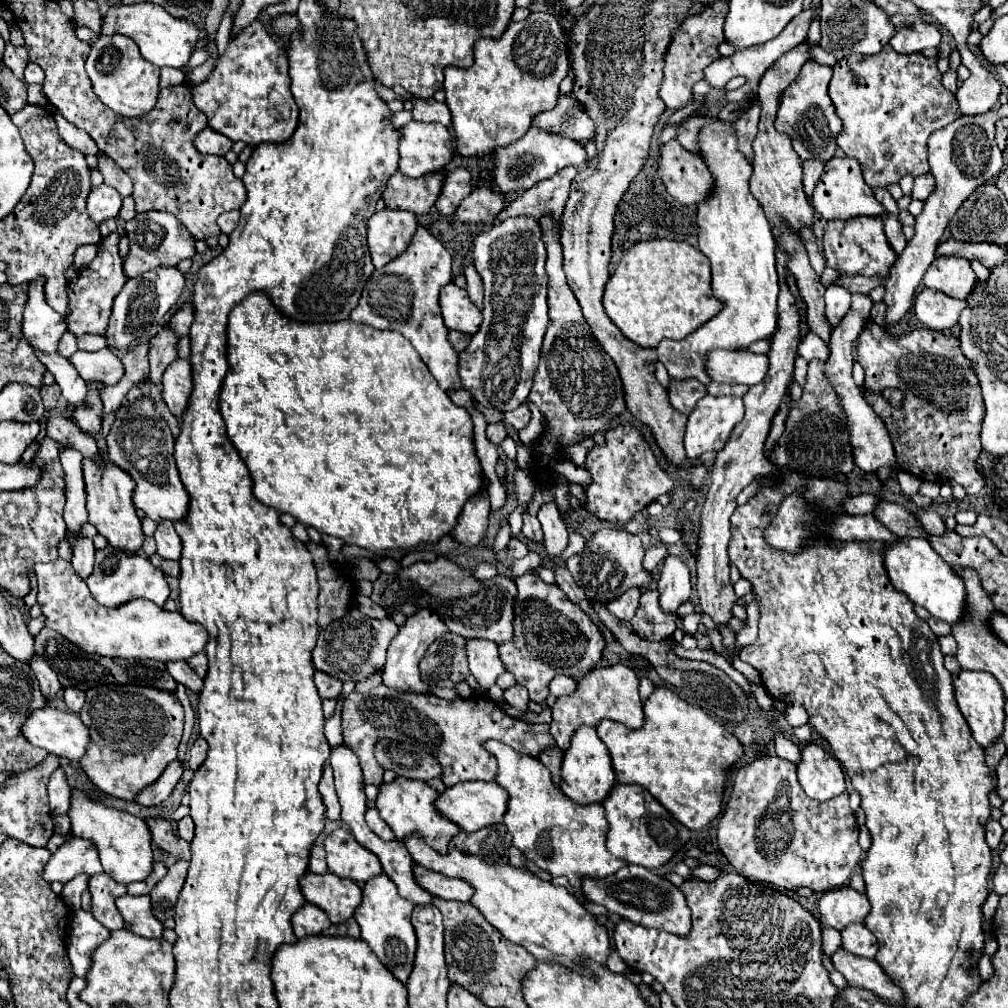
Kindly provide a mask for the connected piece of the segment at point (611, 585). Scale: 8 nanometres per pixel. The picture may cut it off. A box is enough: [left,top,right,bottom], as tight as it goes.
[566,529,652,603]

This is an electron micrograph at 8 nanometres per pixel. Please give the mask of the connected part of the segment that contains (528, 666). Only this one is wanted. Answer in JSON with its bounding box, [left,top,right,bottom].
[498,573,600,703]

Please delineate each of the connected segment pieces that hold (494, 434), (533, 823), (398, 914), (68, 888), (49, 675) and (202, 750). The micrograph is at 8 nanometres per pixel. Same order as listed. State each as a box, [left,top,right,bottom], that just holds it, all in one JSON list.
[[486,423,506,445],[486,741,624,881],[354,873,416,983],[60,875,88,909],[30,655,62,703],[188,737,208,771]]

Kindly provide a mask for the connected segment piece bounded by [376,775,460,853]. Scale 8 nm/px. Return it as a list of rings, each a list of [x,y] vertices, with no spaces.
[[[394,777],[394,781],[390,783],[382,783],[378,797],[376,797],[376,809],[380,813],[380,817],[390,825],[390,829],[394,831],[396,839],[408,837],[412,833],[418,833],[424,837],[424,841],[438,849],[440,853],[446,853],[452,837],[460,831],[458,825],[454,825],[452,821],[446,821],[444,817],[440,817],[434,809],[434,801],[436,801],[438,793],[424,781],[414,781],[408,777]]]

